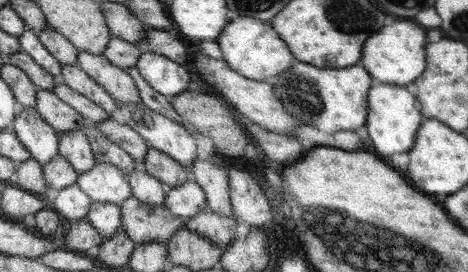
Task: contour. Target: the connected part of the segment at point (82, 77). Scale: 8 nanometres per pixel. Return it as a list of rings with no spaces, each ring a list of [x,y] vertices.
[[[63,64],[61,78],[63,84],[72,87],[79,94],[85,95],[85,98],[92,99],[97,106],[104,107],[109,115],[112,116],[112,113],[117,111],[118,105],[113,97],[92,78],[89,78],[78,65]]]

